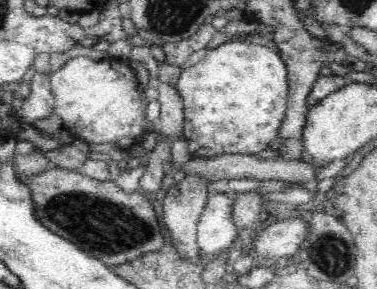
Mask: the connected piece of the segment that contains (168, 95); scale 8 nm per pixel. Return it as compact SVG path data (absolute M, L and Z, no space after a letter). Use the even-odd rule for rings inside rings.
M157 80L154 85L159 91L158 100L161 104L158 132L169 135L171 140L176 141L184 132L184 101L176 86L160 80Z

